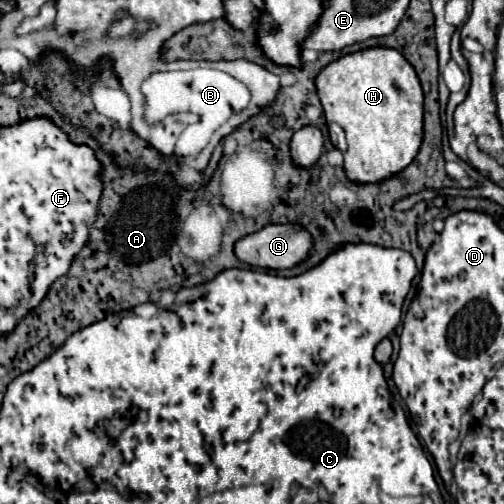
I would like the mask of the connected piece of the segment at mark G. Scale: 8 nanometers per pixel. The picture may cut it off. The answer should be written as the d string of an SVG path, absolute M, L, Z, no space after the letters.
M270 224L270 226L264 226L262 230L258 230L254 234L248 234L244 238L240 238L234 244L234 254L236 254L238 260L242 260L250 266L274 268L276 270L276 268L292 268L298 262L306 260L310 248L312 248L312 238L304 228L294 226L294 224L286 224L286 226Z

